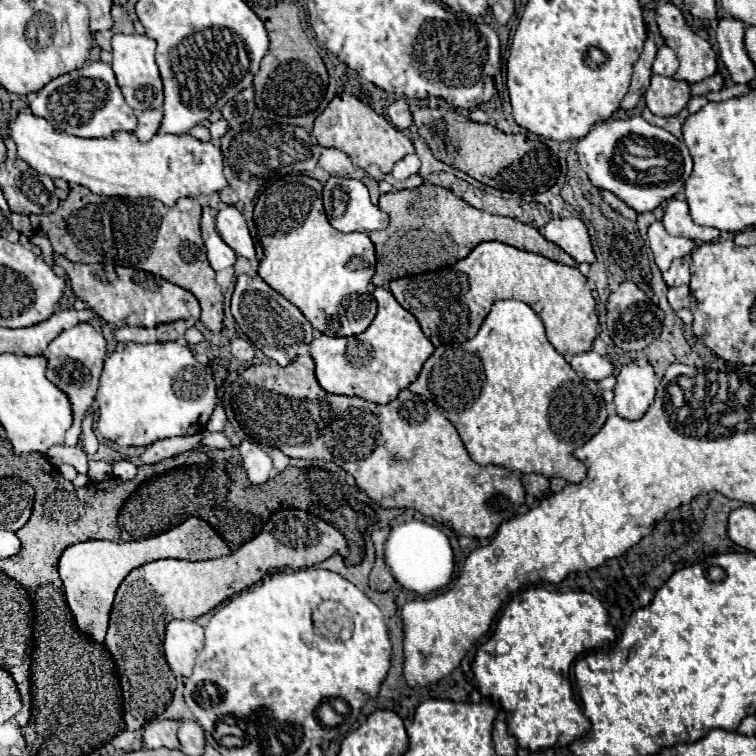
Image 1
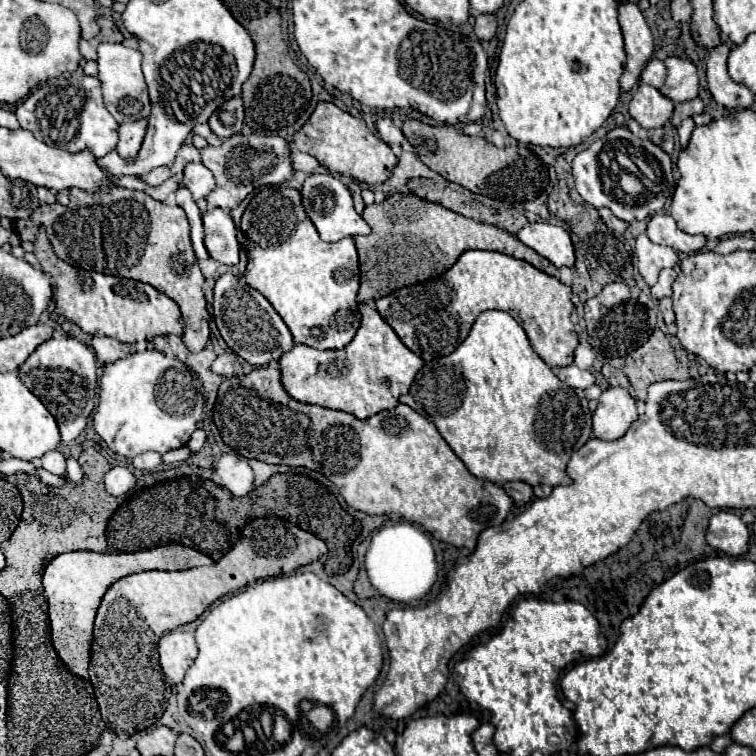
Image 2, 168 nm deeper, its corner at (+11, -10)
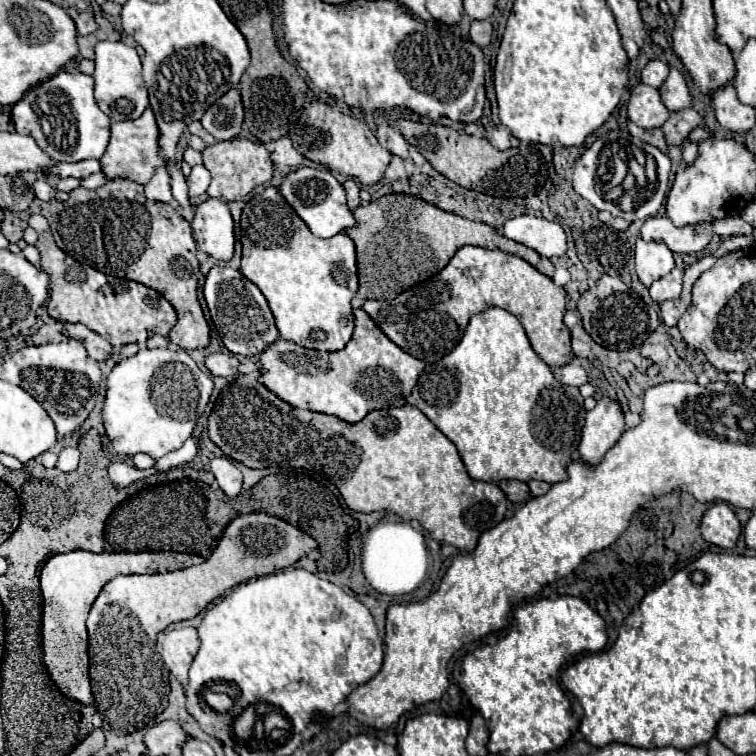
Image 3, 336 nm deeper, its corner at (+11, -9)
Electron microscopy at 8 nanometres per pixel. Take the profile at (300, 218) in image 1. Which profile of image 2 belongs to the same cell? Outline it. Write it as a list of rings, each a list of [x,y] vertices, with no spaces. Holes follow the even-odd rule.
[[[265,188],[261,190],[245,208],[241,230],[247,236],[245,250],[249,256],[247,270],[243,274],[245,282],[259,290],[289,326],[295,342],[307,344],[317,350],[345,348],[361,324],[361,312],[357,308],[359,290],[359,262],[353,238],[343,238],[339,242],[323,242],[309,220],[303,204],[301,192],[293,188]]]

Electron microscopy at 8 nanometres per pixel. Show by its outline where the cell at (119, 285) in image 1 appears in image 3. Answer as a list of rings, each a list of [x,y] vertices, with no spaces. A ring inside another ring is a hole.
[[[31,215],[29,225],[39,233],[39,241],[35,247],[41,253],[41,269],[51,279],[47,313],[53,319],[81,323],[105,337],[113,347],[121,347],[127,343],[144,344],[147,337],[153,337],[157,333],[167,335],[171,327],[177,323],[175,309],[157,291],[135,281],[121,281],[121,291],[115,291],[109,285],[107,275],[99,273],[97,269],[85,269],[81,263],[77,263],[73,257],[61,251],[55,245],[49,223],[43,215]]]

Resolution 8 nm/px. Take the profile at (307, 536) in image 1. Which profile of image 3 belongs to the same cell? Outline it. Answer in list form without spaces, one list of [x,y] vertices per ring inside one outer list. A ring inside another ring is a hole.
[[[247,513],[247,515],[239,515],[233,521],[229,521],[215,551],[201,565],[193,565],[193,567],[187,567],[181,571],[171,571],[171,573],[121,575],[121,577],[115,577],[113,581],[109,581],[101,589],[101,593],[95,599],[95,603],[89,611],[89,617],[87,617],[91,691],[95,697],[97,713],[101,715],[103,723],[107,721],[107,727],[113,729],[115,733],[133,733],[135,729],[143,729],[149,721],[153,721],[167,707],[169,673],[165,671],[163,661],[155,651],[157,633],[161,633],[171,623],[195,617],[211,601],[215,601],[219,595],[223,595],[231,587],[235,587],[251,577],[269,575],[279,569],[285,569],[313,549],[317,549],[315,539],[311,539],[307,533],[299,531],[297,527],[289,525],[287,521],[283,521],[279,517],[271,517],[267,513]]]

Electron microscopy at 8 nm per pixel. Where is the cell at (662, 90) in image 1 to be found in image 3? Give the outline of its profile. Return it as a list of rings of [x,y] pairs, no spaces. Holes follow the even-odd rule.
[[[639,83],[631,91],[631,99],[627,105],[627,117],[629,121],[637,123],[643,129],[653,129],[653,127],[661,127],[669,119],[669,111],[661,103],[657,89]]]

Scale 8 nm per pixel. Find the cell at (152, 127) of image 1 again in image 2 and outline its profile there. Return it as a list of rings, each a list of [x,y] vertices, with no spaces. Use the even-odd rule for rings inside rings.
[[[145,118],[119,126],[117,152],[119,152],[121,158],[135,158],[137,156],[137,152],[141,148],[141,142],[143,142],[143,136],[145,136],[145,130],[147,130],[147,120]]]

